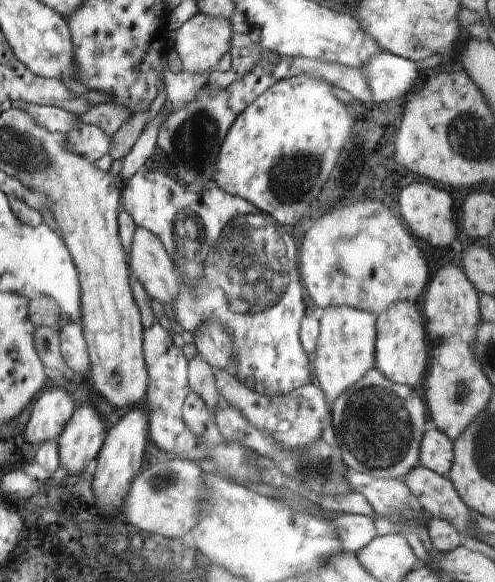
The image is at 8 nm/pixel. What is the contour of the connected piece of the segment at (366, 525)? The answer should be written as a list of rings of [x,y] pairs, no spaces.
[[[339,512],[332,519],[327,519],[338,535],[342,549],[356,554],[365,547],[375,536],[377,531],[372,518],[361,514]]]

